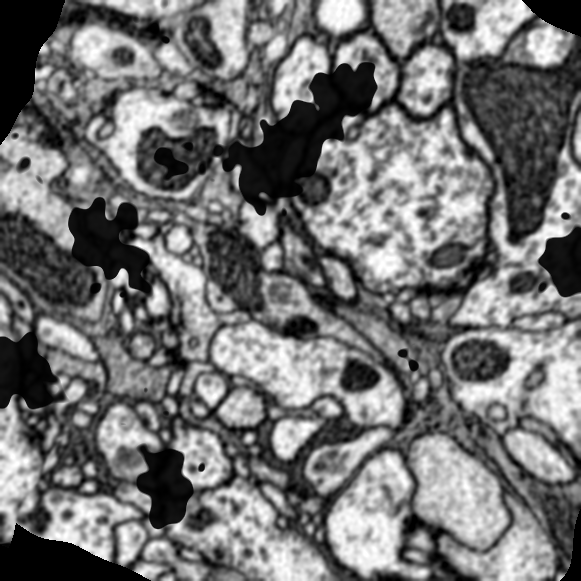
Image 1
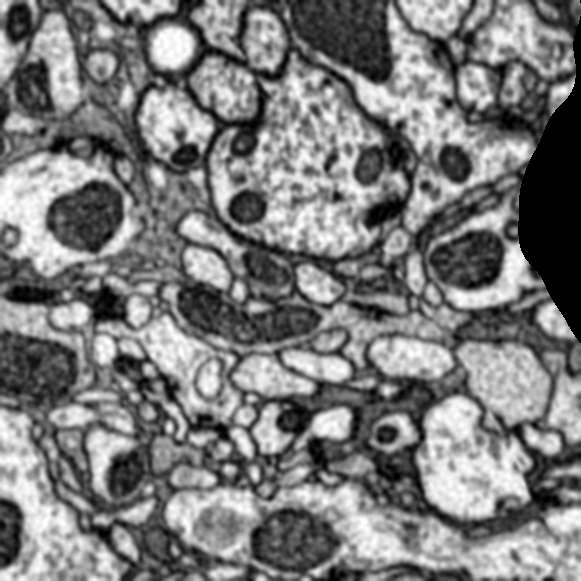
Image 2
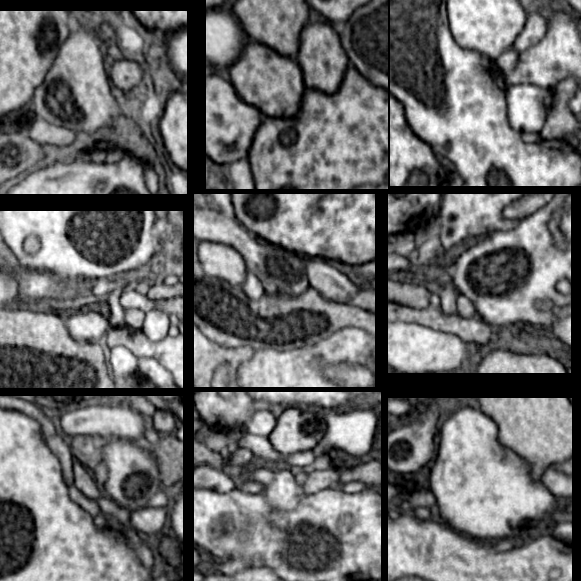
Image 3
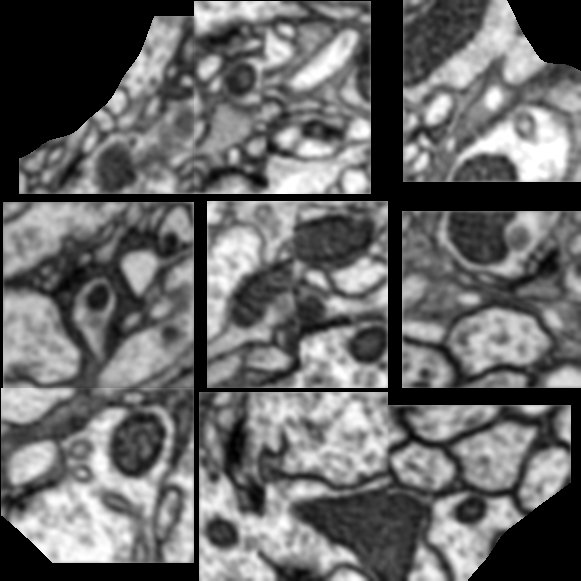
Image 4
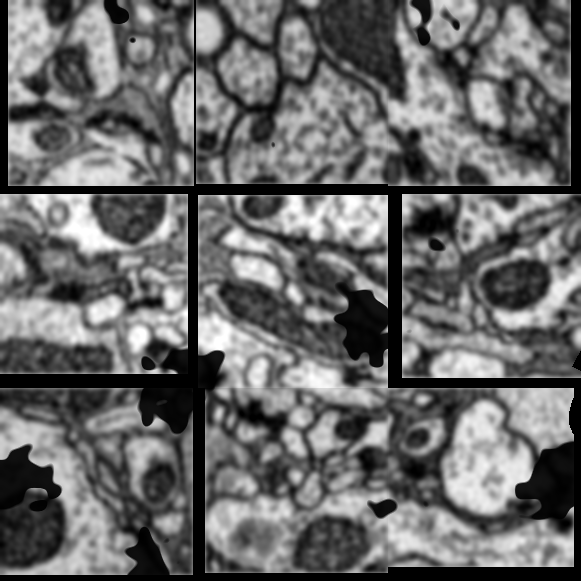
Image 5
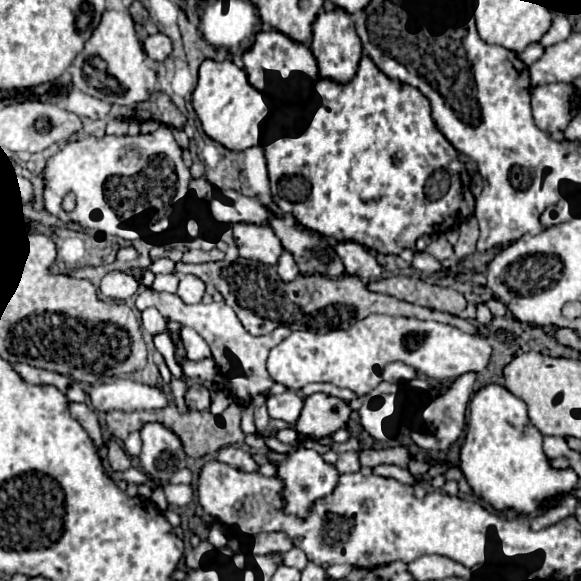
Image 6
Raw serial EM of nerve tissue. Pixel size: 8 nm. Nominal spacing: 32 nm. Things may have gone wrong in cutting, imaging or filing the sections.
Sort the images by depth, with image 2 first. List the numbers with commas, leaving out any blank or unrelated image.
2, 5, 3, 4, 6, 1

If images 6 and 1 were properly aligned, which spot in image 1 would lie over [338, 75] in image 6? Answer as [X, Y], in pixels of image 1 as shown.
[413, 110]

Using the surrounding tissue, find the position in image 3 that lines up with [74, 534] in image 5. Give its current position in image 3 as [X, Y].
[46, 544]

